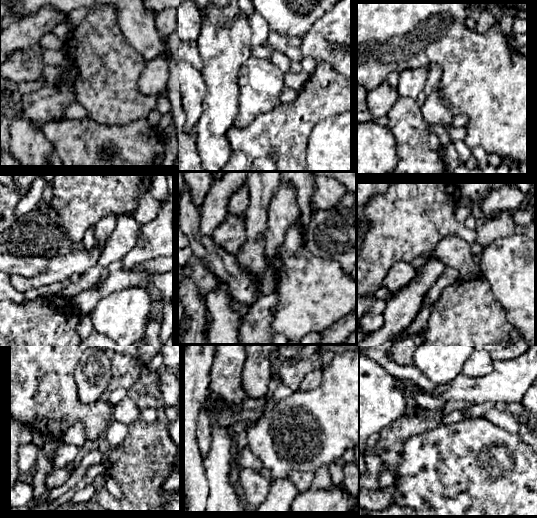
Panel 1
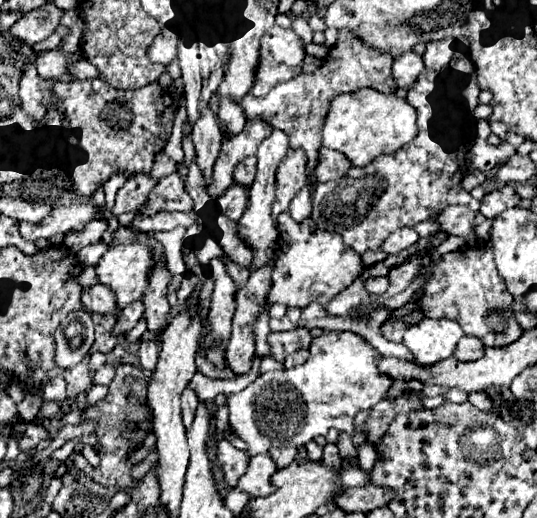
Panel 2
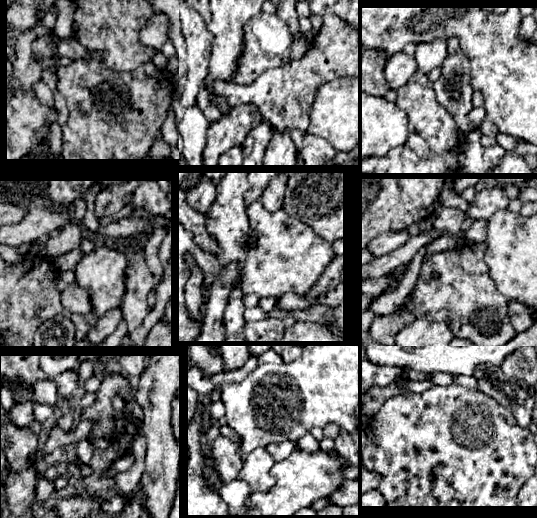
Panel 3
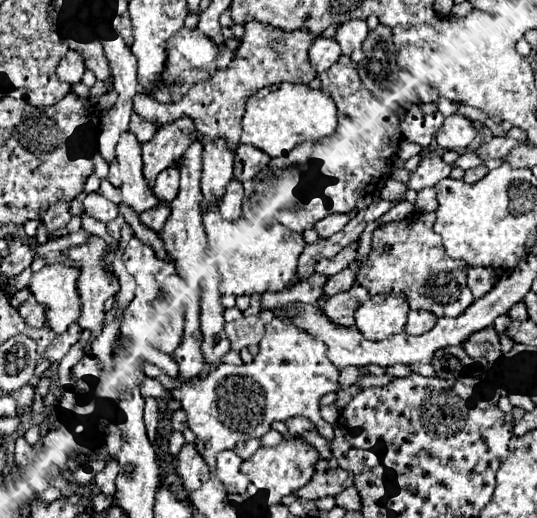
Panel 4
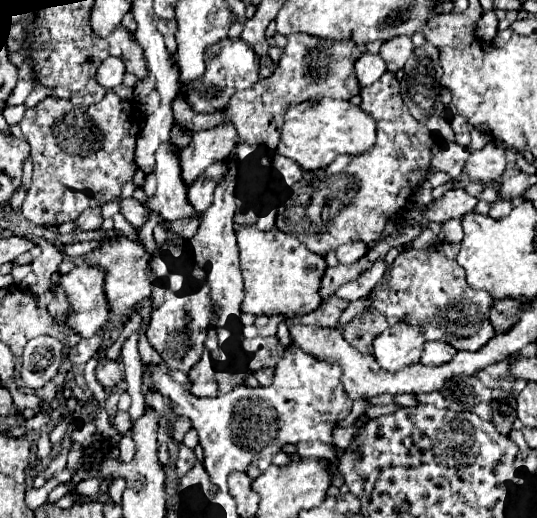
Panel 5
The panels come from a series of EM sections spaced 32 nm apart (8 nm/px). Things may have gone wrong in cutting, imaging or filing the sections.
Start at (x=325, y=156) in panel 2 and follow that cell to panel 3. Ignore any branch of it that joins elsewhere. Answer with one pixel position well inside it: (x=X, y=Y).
(x=316, y=152)

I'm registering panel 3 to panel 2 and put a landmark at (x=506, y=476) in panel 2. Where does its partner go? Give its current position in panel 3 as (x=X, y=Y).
(x=498, y=458)

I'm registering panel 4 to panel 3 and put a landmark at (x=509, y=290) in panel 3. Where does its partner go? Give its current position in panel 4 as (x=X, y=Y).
(x=462, y=256)

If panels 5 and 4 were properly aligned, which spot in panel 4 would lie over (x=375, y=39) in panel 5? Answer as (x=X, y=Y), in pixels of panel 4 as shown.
(x=330, y=22)

